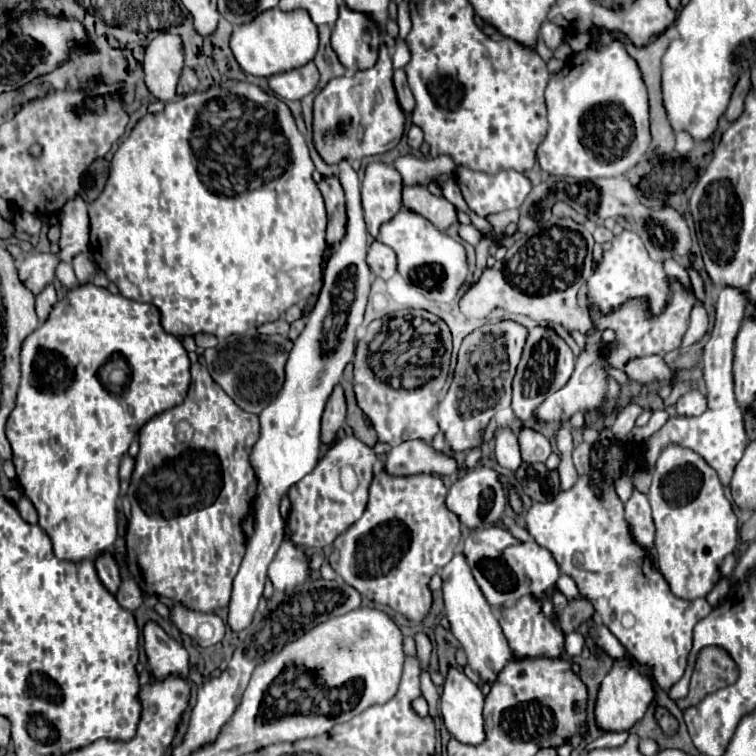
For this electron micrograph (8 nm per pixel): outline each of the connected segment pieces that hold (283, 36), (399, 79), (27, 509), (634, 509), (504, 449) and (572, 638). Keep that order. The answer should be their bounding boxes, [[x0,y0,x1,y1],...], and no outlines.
[[230,7,318,77],[394,69,414,113],[16,497,38,523],[626,489,654,549],[496,427,522,473],[564,635,584,657]]

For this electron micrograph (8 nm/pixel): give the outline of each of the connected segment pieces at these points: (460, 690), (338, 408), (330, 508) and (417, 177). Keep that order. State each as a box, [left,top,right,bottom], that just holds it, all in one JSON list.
[[440,667,484,745],[322,385,346,445],[288,437,376,547],[398,155,456,185]]

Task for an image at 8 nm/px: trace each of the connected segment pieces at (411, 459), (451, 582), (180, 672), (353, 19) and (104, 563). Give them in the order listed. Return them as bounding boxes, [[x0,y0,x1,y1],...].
[[384,439,458,475],[440,553,512,683],[144,621,188,679],[330,5,380,71],[94,551,120,595]]

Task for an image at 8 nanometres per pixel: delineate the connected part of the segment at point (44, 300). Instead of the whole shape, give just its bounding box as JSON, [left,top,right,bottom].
[36,285,56,323]

